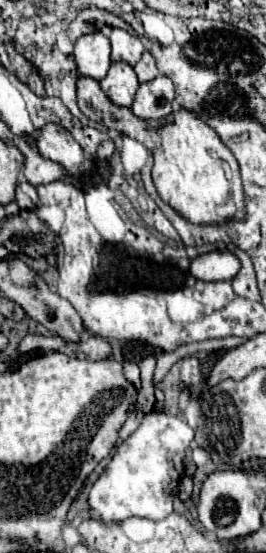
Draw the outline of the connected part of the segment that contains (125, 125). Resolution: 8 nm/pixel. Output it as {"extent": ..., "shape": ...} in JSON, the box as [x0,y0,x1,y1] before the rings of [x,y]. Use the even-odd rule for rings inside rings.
{"extent":[78,78,244,224],"shape":[[[78,78],[78,106],[82,114],[94,122],[102,122],[106,128],[122,132],[142,142],[154,156],[152,178],[160,198],[170,204],[178,214],[194,224],[224,222],[228,218],[244,218],[244,192],[240,180],[238,160],[230,148],[220,140],[214,128],[194,114],[194,110],[178,108],[164,118],[164,124],[152,124],[134,116],[130,108],[116,106],[100,90],[98,80]]]}

